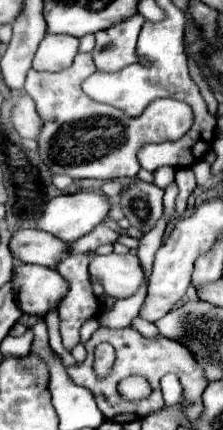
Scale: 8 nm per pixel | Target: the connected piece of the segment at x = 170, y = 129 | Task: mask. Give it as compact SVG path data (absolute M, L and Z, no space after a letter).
M78 54L74 64L62 72L30 70L26 74L24 90L34 98L44 120L38 136L40 158L54 174L68 174L70 178L134 178L140 170L138 150L146 144L180 140L190 130L194 116L188 104L172 98L154 100L144 114L136 118L126 116L114 106L94 102L80 88L82 80L94 70L90 54Z

